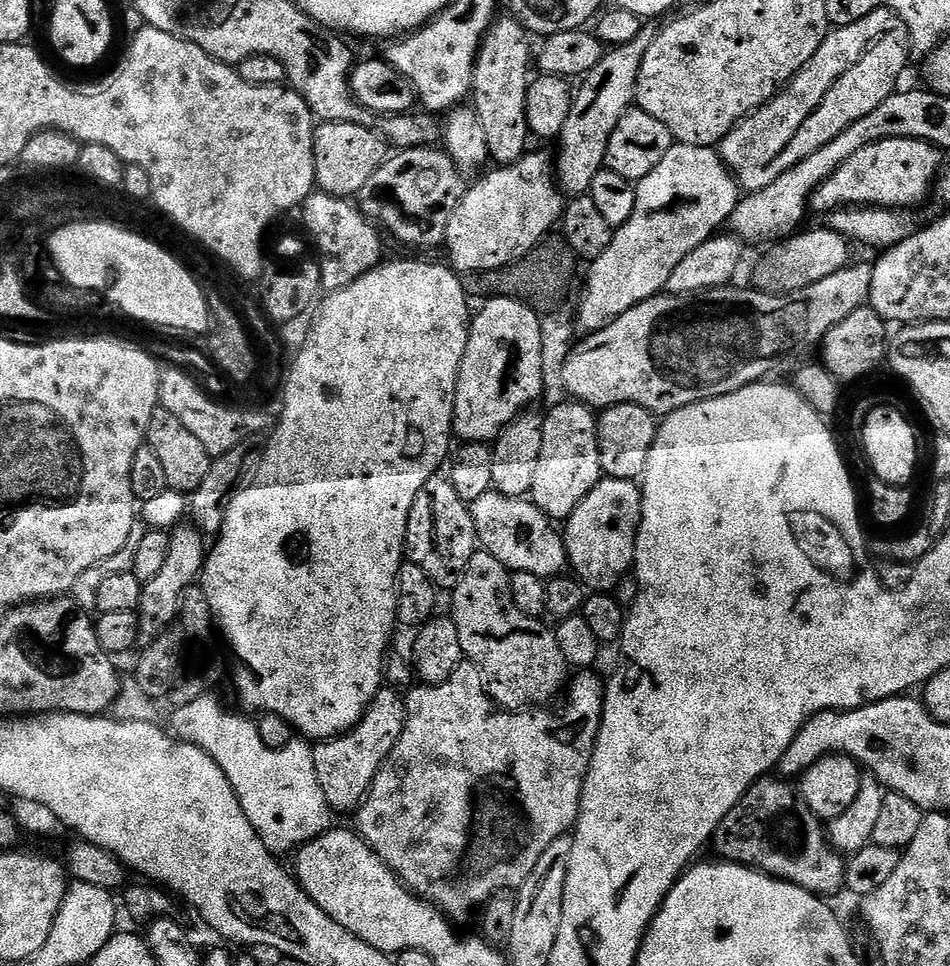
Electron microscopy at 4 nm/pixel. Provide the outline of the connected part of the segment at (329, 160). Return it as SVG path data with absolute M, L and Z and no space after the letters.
M354 122L317 123L314 134L314 170L317 185L332 196L359 197L362 186L390 155L390 145L375 127Z

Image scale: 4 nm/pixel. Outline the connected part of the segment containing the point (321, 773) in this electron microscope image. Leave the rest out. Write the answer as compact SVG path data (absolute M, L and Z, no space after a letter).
M381 687L380 693L374 698L374 702L368 706L366 714L361 718L350 731L342 736L337 736L334 740L319 741L313 747L314 754L314 774L318 774L318 786L322 786L322 794L326 794L326 802L332 807L333 813L340 812L355 813L363 804L382 762L390 758L390 750L398 746L398 738L402 738L402 730L406 726L408 717L408 706L403 695L395 687Z

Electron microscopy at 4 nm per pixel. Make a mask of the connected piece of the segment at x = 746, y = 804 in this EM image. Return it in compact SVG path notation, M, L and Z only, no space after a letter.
M761 778L722 818L718 830L712 835L710 848L729 864L744 864L797 884L821 898L844 888L845 857L826 843L825 825L813 814L810 806L784 778Z

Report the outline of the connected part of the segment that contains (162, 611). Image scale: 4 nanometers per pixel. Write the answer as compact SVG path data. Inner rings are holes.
M177 526L170 532L170 555L158 573L158 578L144 581L142 598L140 599L140 639L147 642L167 632L177 623L180 605L184 603L184 595L188 588L193 587L201 579L206 559L205 537L195 526Z

